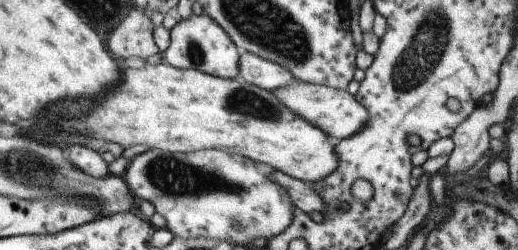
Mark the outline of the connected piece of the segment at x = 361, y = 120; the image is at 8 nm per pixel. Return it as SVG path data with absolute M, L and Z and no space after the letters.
M291 79L285 86L272 90L274 96L289 109L291 114L306 120L322 130L332 141L350 137L361 127L368 124L368 114L364 106L357 99L341 89L334 89L325 85L312 85Z

